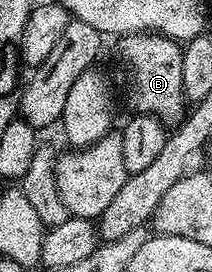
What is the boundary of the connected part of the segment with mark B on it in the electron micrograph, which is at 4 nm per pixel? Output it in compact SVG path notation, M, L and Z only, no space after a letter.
M129 33L120 45L120 61L128 68L128 101L137 114L148 113L165 123L179 122L186 113L186 94L184 91L184 72L182 71L181 42L171 37L163 37L161 33Z

